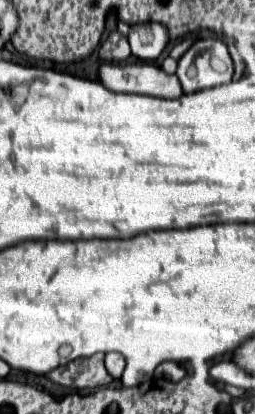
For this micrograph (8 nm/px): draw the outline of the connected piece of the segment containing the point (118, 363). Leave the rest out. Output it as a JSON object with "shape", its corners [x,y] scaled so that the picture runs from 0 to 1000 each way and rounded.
{"shape":[[[424,850],[424,855],[416,855],[416,894],[431,899],[439,913],[463,918],[471,903],[486,899],[486,884],[494,884],[486,860],[471,860],[463,850]]]}

